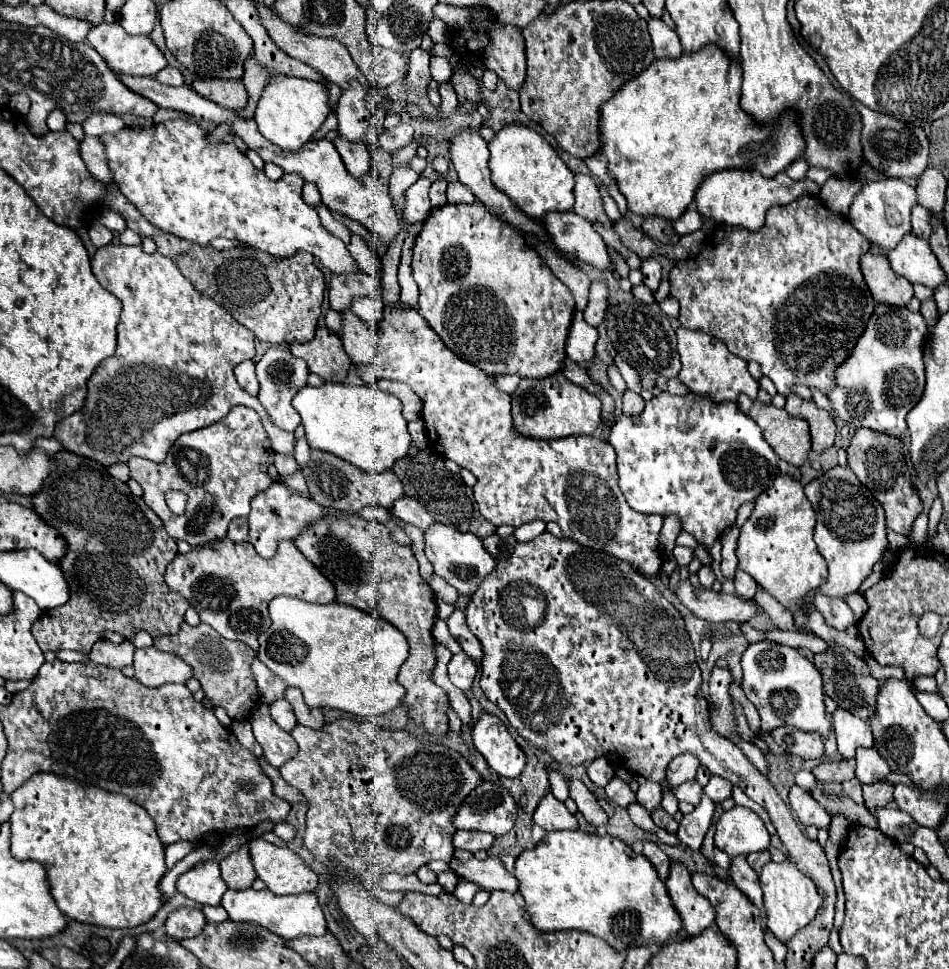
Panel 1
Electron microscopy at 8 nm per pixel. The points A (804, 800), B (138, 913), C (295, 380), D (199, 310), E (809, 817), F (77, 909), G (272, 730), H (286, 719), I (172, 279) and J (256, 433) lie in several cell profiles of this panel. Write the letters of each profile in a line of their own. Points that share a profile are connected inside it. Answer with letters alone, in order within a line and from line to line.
A E
B F
C
D I
G
H
J

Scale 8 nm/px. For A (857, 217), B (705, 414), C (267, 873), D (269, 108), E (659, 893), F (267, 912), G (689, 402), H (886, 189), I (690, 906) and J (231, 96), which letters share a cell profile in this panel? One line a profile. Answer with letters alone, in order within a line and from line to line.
A H
B G
C
D
E
F
I
J

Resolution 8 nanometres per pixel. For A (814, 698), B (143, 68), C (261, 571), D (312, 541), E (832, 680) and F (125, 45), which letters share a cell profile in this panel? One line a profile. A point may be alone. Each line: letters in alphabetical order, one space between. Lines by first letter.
A
B F
C
D
E

